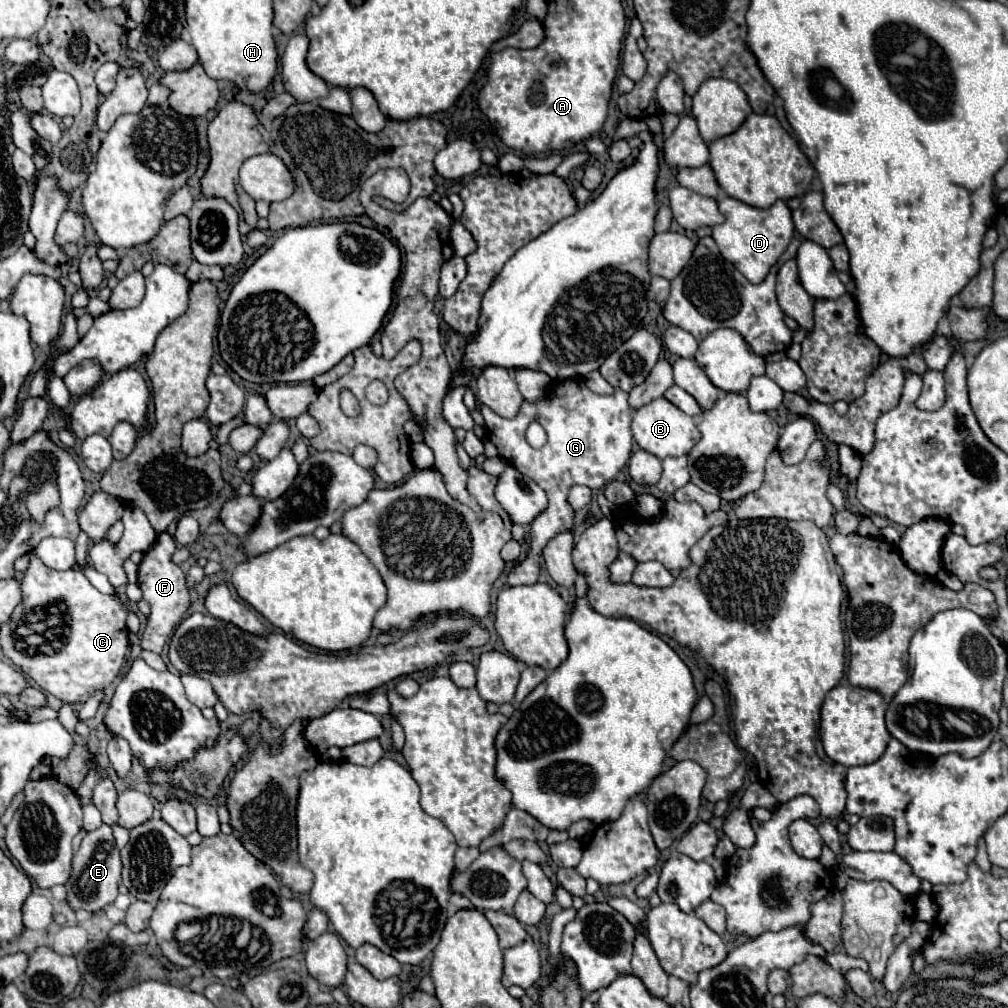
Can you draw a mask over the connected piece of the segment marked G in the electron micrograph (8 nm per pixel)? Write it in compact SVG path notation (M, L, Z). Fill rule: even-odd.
M568 379L552 387L550 397L538 403L522 403L520 413L514 419L504 419L492 409L482 405L482 415L486 421L486 437L496 445L498 455L506 459L516 471L528 475L536 481L548 495L548 507L532 521L532 543L528 557L518 563L508 575L508 587L512 585L534 585L540 571L540 555L544 545L558 533L570 531L574 521L574 511L566 501L566 493L572 485L586 485L590 489L600 489L608 479L612 481L616 473L628 463L632 453L632 409L628 405L628 393L616 389L614 395L596 395L580 379ZM538 419L544 427L548 441L544 447L534 449L526 441L526 429L530 421Z

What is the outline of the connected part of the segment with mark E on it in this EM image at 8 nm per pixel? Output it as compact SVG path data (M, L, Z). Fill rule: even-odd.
M102 825L96 831L90 831L84 839L80 849L74 853L72 859L72 873L70 879L66 881L66 901L68 905L78 911L90 911L90 913L100 913L106 905L114 903L118 897L118 887L120 887L120 873L122 873L122 861L120 861L120 849L114 841L112 829L108 825Z

